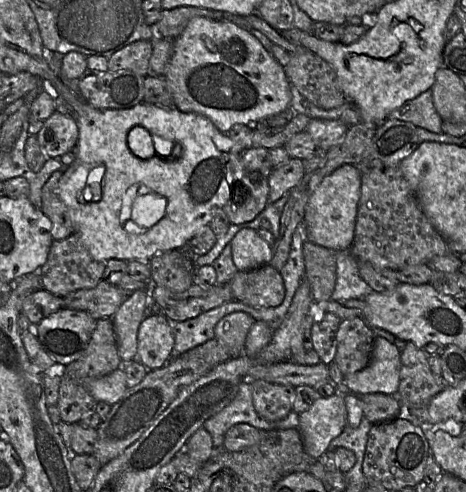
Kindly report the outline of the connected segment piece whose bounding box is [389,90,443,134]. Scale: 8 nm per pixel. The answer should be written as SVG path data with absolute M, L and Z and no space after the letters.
M431 90L421 93L416 98L391 111L389 118L411 122L417 127L436 134L443 133L443 119L435 109Z

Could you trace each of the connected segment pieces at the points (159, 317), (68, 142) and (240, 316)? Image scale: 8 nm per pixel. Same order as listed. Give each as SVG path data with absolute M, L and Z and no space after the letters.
M150 313L141 322L137 334L136 359L149 370L162 368L172 358L174 337L163 314Z
M54 112L44 121L36 134L38 143L49 158L59 158L74 150L79 136L76 119L72 115Z
M244 312L226 315L215 326L215 339L231 351L232 357L242 355L247 334L255 322L252 316Z

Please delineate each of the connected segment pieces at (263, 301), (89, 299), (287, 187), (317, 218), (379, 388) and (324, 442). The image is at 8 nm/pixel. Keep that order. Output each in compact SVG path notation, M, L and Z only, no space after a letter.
M266 264L247 271L238 271L225 285L228 285L230 288L235 301L252 307L277 307L283 302L285 296L283 278L271 264Z
M102 280L91 289L74 291L63 297L64 308L85 311L98 319L111 319L116 313L127 293L116 285Z
M290 158L283 165L276 167L269 177L269 204L297 187L305 175L303 160L299 158Z
M345 164L326 176L311 193L305 208L304 225L306 239L316 245L336 252L348 250L353 242L358 203L361 194L361 172L353 164Z
M376 337L368 366L346 376L347 390L356 395L382 393L397 396L400 353L393 343L383 337Z
M334 394L329 398L318 398L312 406L299 415L299 431L302 435L306 454L319 458L327 452L330 442L347 427L345 394Z

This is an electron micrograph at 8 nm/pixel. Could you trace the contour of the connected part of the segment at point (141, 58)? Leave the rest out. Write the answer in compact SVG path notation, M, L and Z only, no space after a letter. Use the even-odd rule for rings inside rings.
M151 40L132 42L108 58L108 70L130 70L139 75L150 73L150 58L153 52Z

